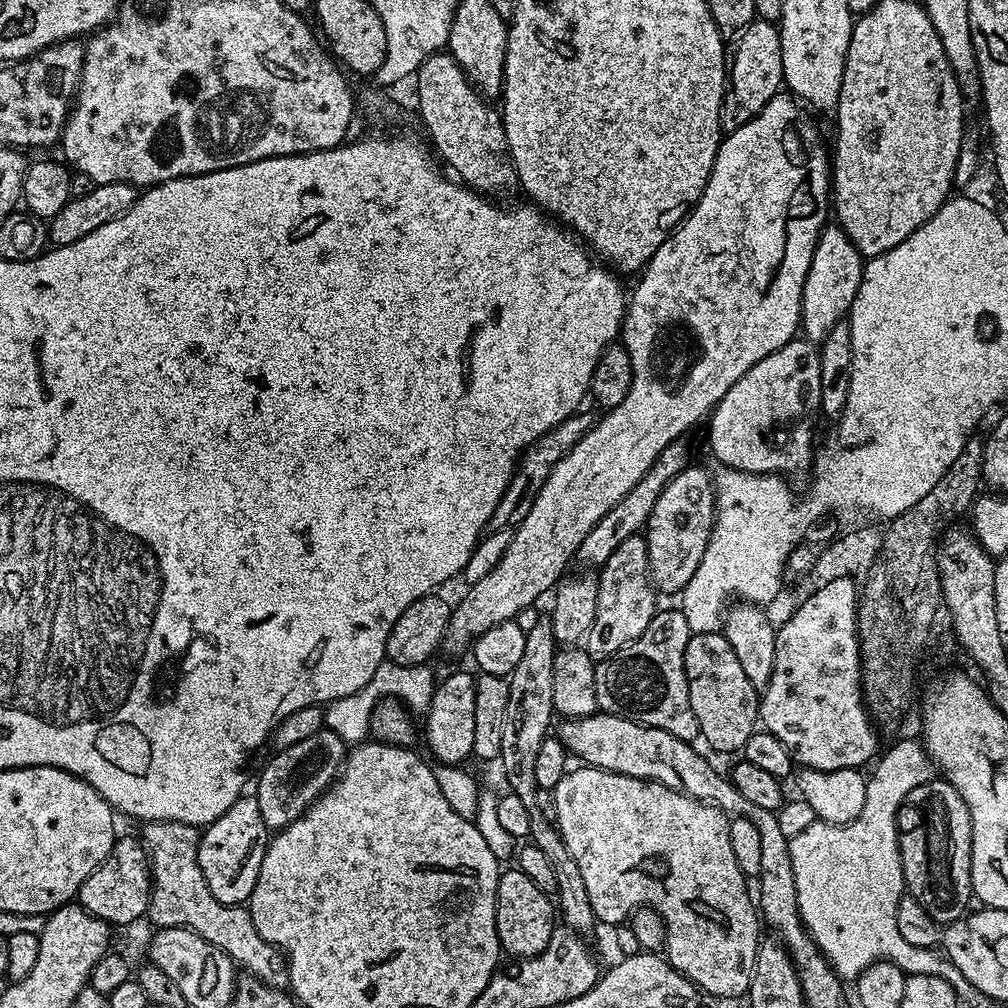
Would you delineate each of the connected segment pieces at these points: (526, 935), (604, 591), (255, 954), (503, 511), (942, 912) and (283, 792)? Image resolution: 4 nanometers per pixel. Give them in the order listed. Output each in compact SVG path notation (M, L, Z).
M512 866L510 870L501 871L498 890L496 891L496 929L500 939L500 947L509 957L523 958L536 956L546 946L552 937L552 931L558 927L558 912L550 901L549 893L538 890L526 874Z
M643 535L626 538L599 569L598 579L598 614L594 614L594 626L590 626L586 637L586 650L597 662L637 640L656 616L658 592L648 573L647 539Z
M153 820L143 825L144 836L142 843L148 849L148 859L152 869L152 893L148 903L147 919L156 923L157 929L162 928L189 928L197 932L206 942L216 947L217 952L224 952L237 965L244 966L243 971L249 976L255 976L263 984L281 990L289 987L288 961L280 949L274 947L262 934L258 934L258 926L254 926L254 918L247 907L239 904L223 904L210 894L210 886L206 886L206 878L202 878L202 866L198 866L198 846L200 845L200 832L194 826L182 822L169 820Z
M583 414L571 416L525 448L516 473L512 475L512 481L506 486L506 490L494 510L492 528L507 528L513 522L526 518L526 514L530 514L530 506L534 506L534 498L538 498L538 490L542 490L546 478L550 478L550 470L554 470L558 461L588 433L593 423L593 417L583 416Z
M933 778L910 790L907 803L917 804L924 811L920 824L914 825L909 832L899 833L907 895L918 898L926 914L930 914L937 925L952 924L968 912L968 900L973 897L970 810L966 810L962 794L943 778Z
M323 726L310 738L279 750L275 755L261 770L260 781L254 789L258 810L262 810L262 822L266 822L269 830L279 830L294 822L332 785L344 767L346 745L338 733Z

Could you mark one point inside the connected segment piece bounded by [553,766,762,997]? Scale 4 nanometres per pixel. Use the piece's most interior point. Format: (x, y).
(636, 842)

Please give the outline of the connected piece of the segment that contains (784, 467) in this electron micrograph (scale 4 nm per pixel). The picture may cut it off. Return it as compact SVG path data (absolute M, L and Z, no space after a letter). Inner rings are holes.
M825 223L814 246L802 290L799 327L802 334L774 350L774 354L766 354L762 362L750 366L710 413L708 444L723 467L770 472L785 478L800 476L811 469L814 463L812 435L816 432L816 416L818 420L821 415L820 343L838 321L851 313L865 263L865 257L839 224Z

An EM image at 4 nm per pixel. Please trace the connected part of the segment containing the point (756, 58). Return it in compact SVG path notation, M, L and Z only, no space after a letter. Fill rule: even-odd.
M755 19L750 27L735 37L736 49L731 49L726 64L724 105L720 111L720 126L725 133L738 130L750 122L781 91L784 84L782 70L782 42L779 27L771 20Z

